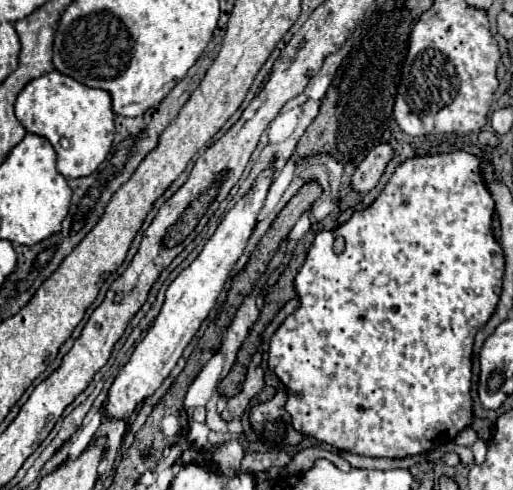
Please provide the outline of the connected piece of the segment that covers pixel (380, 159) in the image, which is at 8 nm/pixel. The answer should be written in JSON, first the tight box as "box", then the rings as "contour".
{"box":[353,143,393,193],"contour":[[[381,143],[381,145],[373,147],[369,151],[369,155],[365,157],[365,161],[353,173],[353,189],[359,193],[371,191],[377,185],[379,177],[383,175],[391,157],[393,157],[393,145],[391,143]]]}

